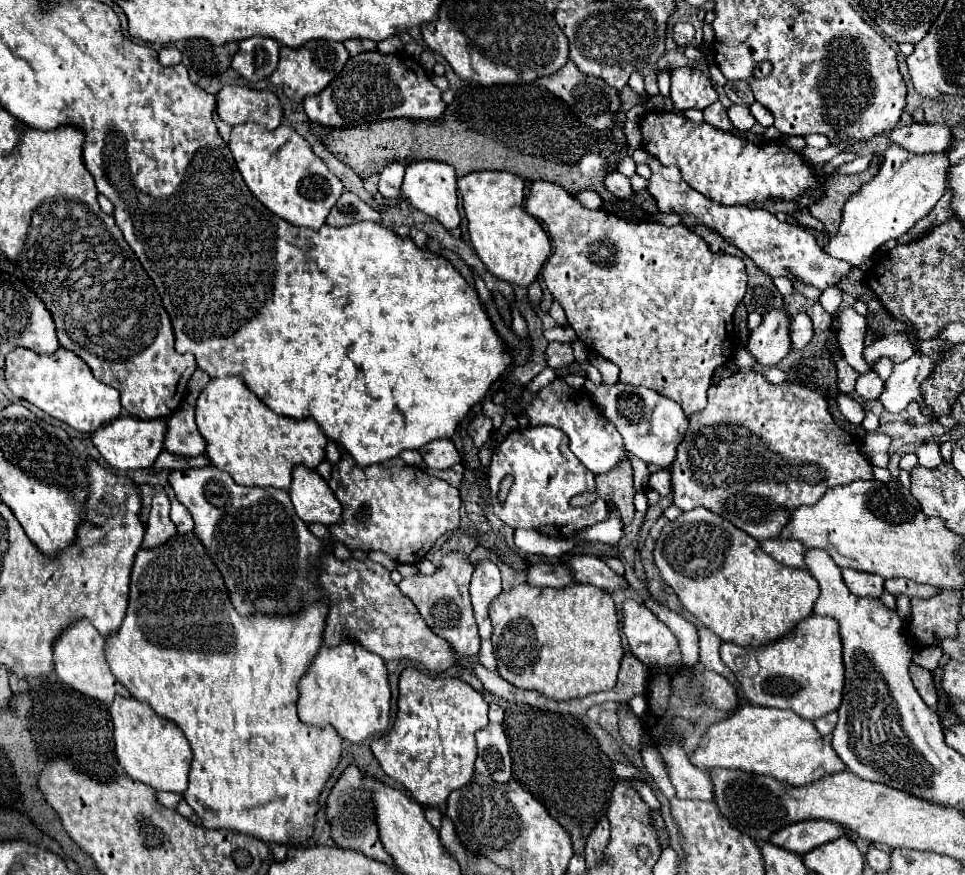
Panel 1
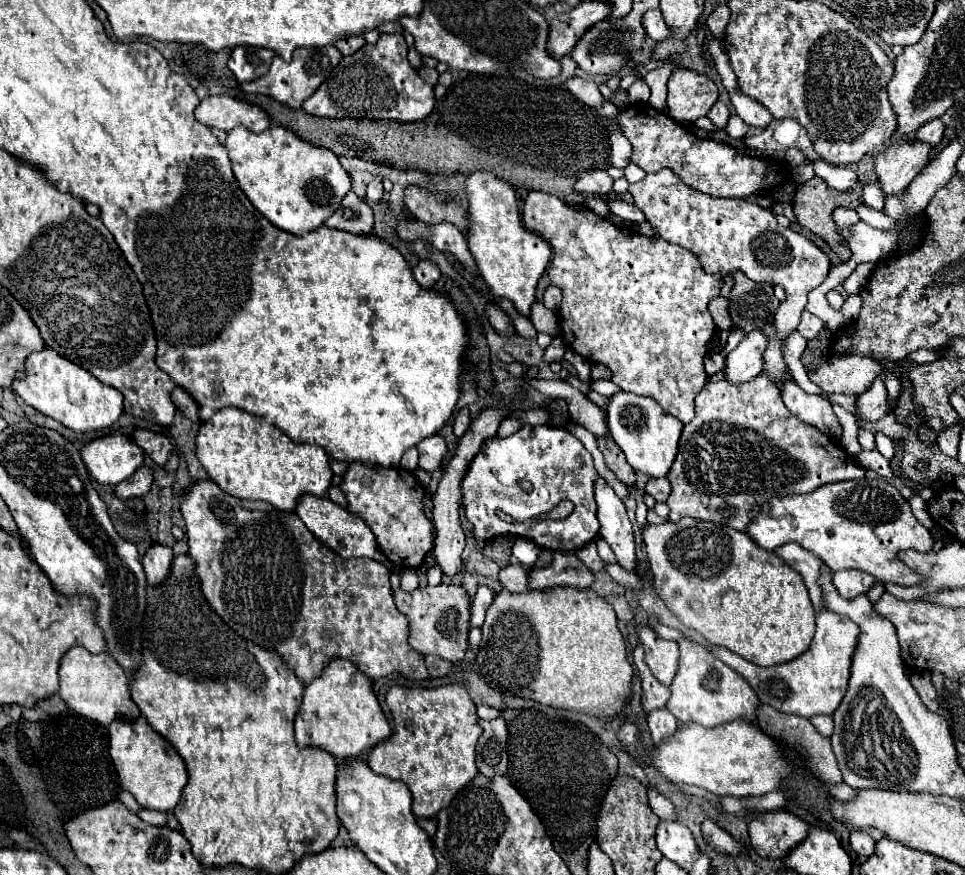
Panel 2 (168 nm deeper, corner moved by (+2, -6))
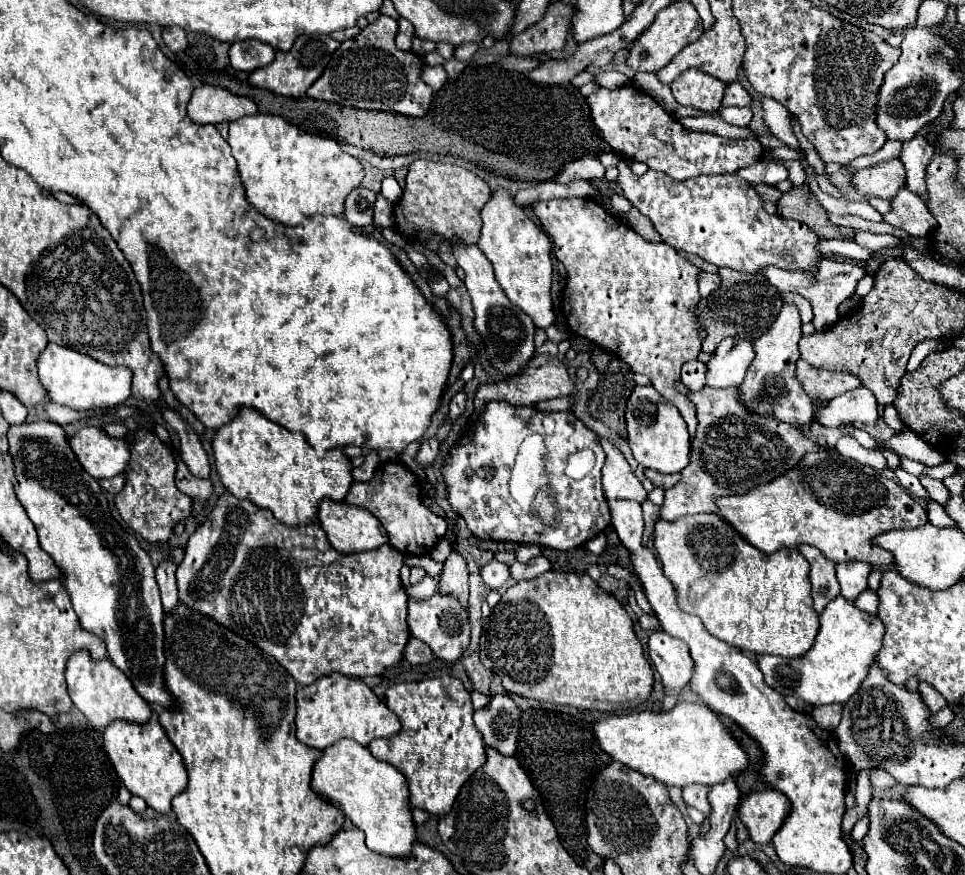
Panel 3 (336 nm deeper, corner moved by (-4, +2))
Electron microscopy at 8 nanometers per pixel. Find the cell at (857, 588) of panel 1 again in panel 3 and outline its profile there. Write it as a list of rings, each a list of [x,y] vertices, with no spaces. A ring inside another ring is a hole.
[[[840,562],[836,566],[836,574],[838,574],[838,582],[842,586],[842,596],[846,600],[854,600],[860,592],[864,592],[868,588],[866,580],[872,572],[872,564],[866,562]]]

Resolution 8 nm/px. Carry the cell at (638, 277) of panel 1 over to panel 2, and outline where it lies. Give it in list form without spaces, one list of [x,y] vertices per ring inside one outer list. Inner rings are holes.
[[[532,190],[528,194],[524,202],[524,226],[542,236],[552,248],[548,278],[564,296],[558,308],[564,340],[568,336],[568,344],[586,360],[606,364],[612,370],[612,382],[622,390],[652,396],[668,414],[684,424],[690,422],[694,418],[694,398],[706,384],[704,356],[716,336],[708,300],[720,294],[722,276],[706,274],[696,256],[682,246],[670,246],[670,242],[660,242],[660,238],[620,230],[590,208],[570,206],[546,192]]]

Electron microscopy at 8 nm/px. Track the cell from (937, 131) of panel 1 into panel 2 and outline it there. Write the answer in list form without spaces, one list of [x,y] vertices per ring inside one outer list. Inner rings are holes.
[[[902,140],[898,144],[886,146],[874,156],[876,180],[884,194],[902,192],[916,174],[926,166],[930,146],[922,142]]]

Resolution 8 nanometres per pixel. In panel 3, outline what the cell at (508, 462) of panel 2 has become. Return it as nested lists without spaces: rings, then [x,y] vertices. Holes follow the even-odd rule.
[[[490,402],[476,422],[474,434],[450,448],[442,474],[448,484],[452,508],[468,522],[474,536],[572,550],[610,526],[608,502],[600,484],[604,460],[606,454],[598,446],[598,434],[572,412],[538,412],[532,406],[512,408],[506,402]],[[512,471],[525,471],[526,478],[535,478],[535,487],[542,487],[538,490],[536,508],[532,506],[538,516],[512,512],[508,486]],[[478,484],[484,486],[484,502],[482,498],[478,502]],[[546,487],[550,488],[556,506],[552,506]]]

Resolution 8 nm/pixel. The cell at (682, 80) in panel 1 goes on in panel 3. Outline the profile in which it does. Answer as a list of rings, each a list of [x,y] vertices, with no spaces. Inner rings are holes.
[[[690,68],[682,72],[670,84],[670,88],[678,104],[704,110],[704,112],[714,112],[722,106],[720,102],[722,102],[726,84],[698,68]]]

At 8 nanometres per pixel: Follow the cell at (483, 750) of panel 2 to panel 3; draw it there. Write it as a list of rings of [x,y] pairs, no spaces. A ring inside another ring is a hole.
[[[492,696],[492,702],[474,712],[474,724],[484,736],[484,744],[498,750],[504,756],[516,752],[516,738],[520,730],[520,710],[514,700],[504,696]]]

